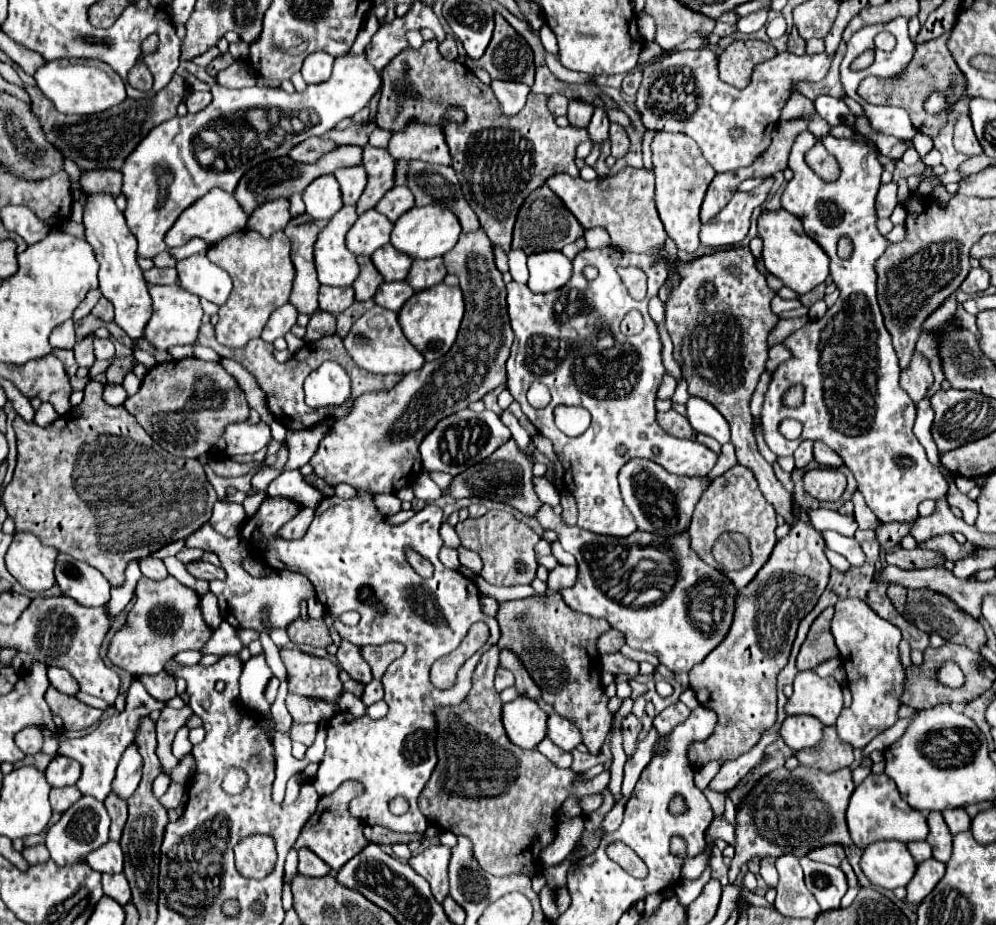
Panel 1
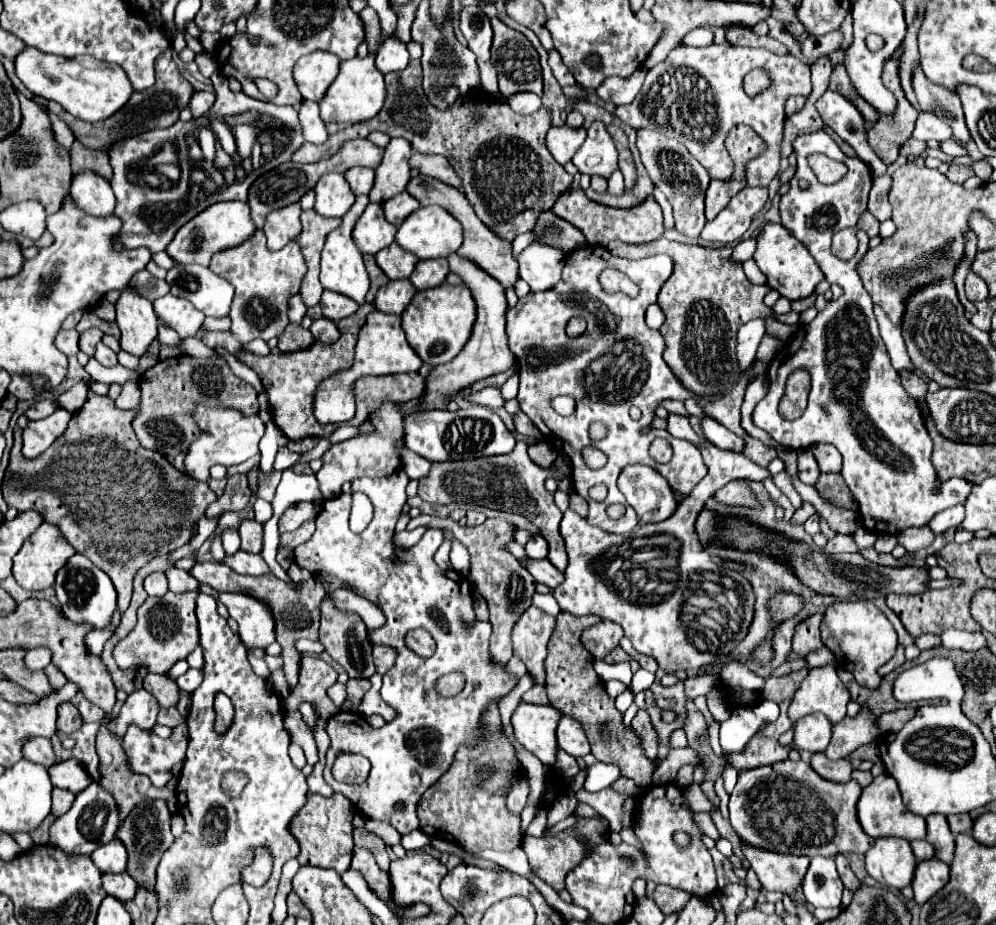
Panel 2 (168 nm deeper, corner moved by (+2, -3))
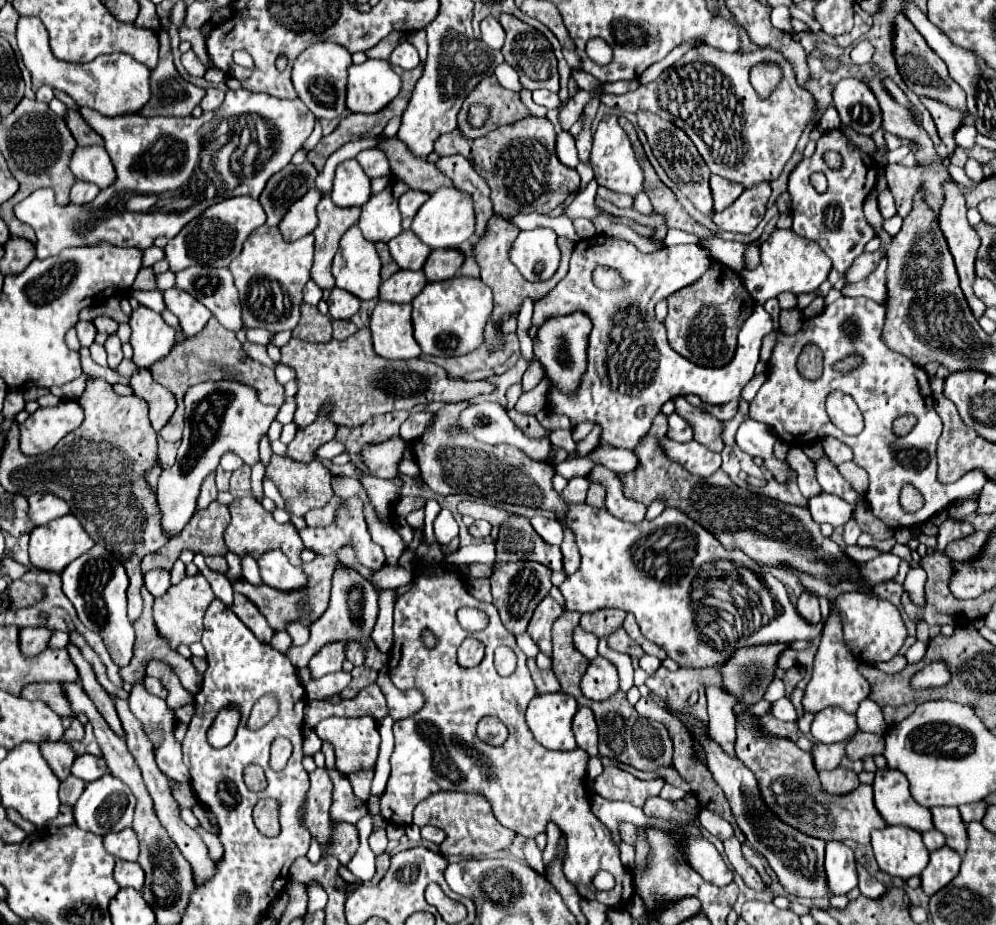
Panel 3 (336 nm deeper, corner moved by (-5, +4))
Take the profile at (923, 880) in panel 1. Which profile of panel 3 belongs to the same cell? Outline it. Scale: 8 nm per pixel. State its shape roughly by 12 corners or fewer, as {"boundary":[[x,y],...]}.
{"boundary":[[944,846],[922,870],[922,890],[936,894],[958,876],[960,854]]}

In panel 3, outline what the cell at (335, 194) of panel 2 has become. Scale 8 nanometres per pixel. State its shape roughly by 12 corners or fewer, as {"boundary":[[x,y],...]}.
{"boundary":[[356,160],[338,164],[330,192],[336,206],[362,206],[370,178]]}

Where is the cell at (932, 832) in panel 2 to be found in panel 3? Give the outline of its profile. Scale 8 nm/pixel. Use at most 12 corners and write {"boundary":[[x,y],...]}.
{"boundary":[[932,808],[946,846],[966,852],[966,824],[958,808]]}

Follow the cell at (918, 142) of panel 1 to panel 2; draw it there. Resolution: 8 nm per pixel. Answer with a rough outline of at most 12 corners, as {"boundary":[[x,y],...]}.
{"boundary":[[954,139],[940,143],[940,149],[947,155],[967,155],[965,147]]}

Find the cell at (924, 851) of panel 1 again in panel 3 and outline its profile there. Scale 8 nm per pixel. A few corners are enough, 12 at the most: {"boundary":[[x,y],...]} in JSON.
{"boundary":[[928,830],[922,834],[926,848],[942,848],[944,834],[940,830]]}

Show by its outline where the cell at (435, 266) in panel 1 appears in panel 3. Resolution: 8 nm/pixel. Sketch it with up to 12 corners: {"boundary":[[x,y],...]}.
{"boundary":[[432,250],[424,274],[428,282],[458,274],[458,250]]}

